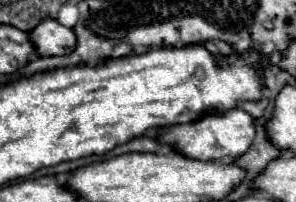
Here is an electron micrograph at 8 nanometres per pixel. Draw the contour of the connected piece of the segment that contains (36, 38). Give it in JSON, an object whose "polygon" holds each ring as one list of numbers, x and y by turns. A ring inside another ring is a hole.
{"polygon":[[41,20,31,30,33,48,39,54,39,58,51,58,51,56,65,56,73,52,75,48,75,34,71,28,61,26,57,20]]}

